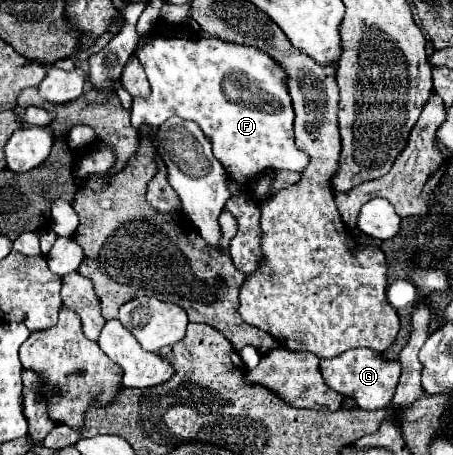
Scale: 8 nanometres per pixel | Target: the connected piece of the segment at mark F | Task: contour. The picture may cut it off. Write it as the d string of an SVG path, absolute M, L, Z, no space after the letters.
M147 37L135 51L139 63L143 65L151 93L147 97L133 97L131 105L131 125L141 127L149 125L153 131L173 115L183 119L193 119L199 123L203 133L213 143L213 155L219 159L223 169L233 181L247 183L253 175L265 169L287 169L303 171L309 163L309 155L299 151L293 143L293 105L285 85L285 71L275 63L267 53L237 45L225 43L217 37L201 39L167 39L167 37Z

